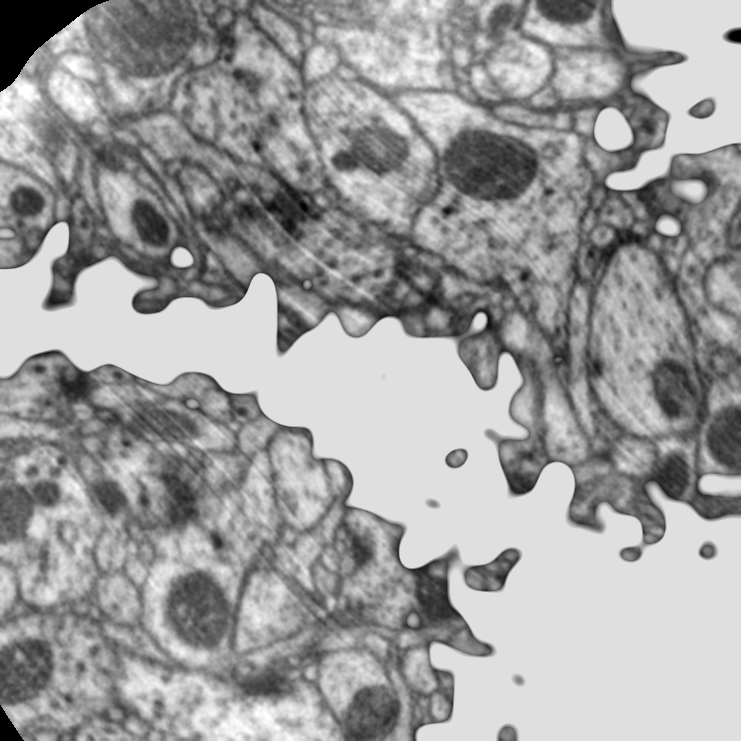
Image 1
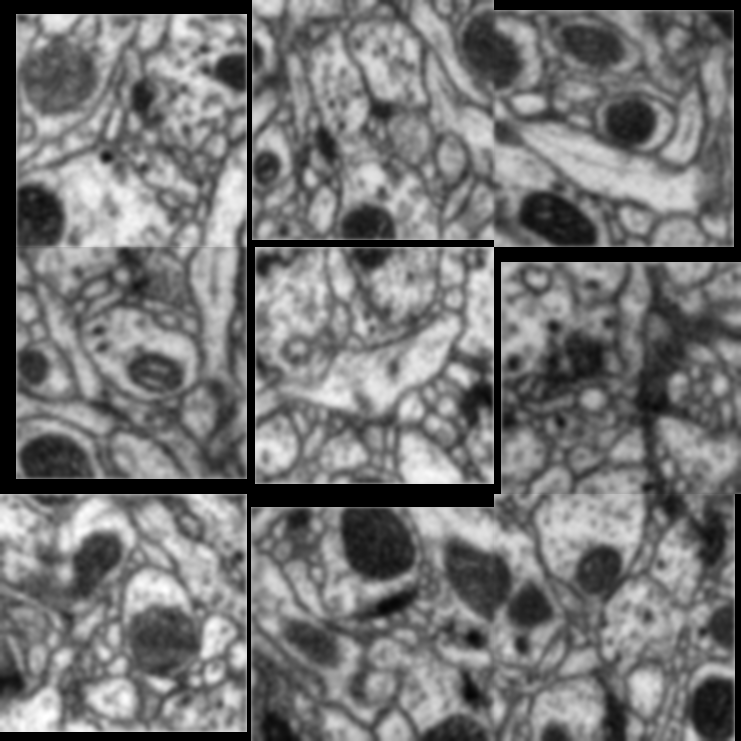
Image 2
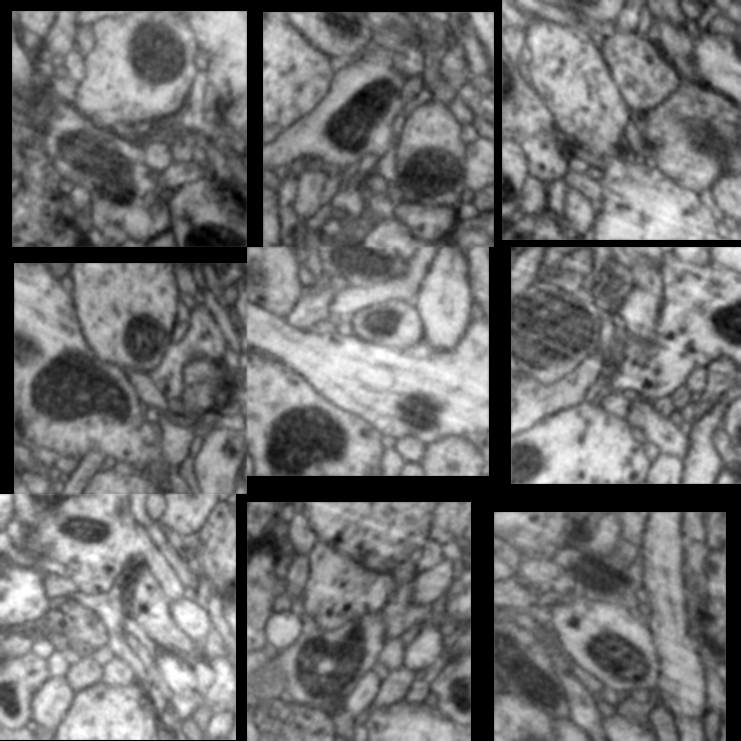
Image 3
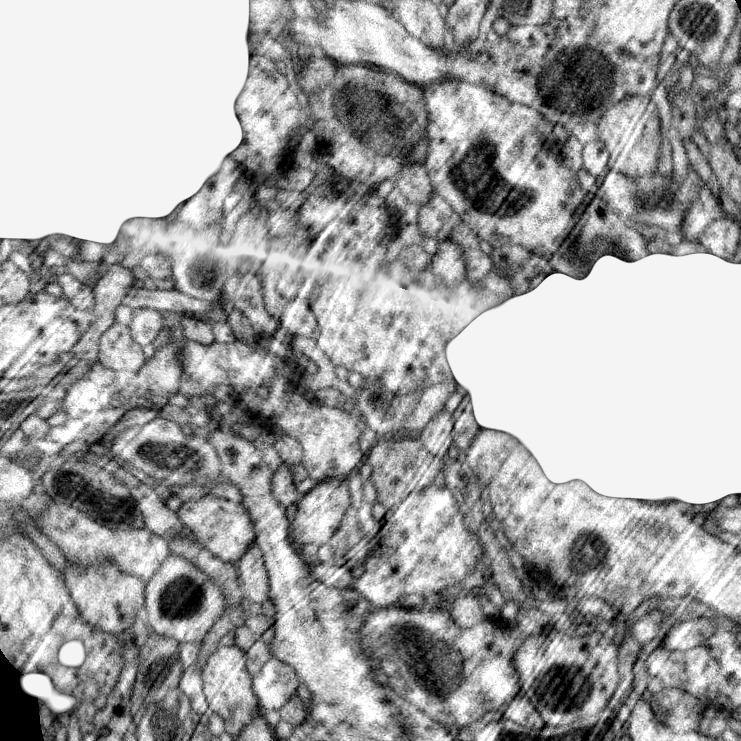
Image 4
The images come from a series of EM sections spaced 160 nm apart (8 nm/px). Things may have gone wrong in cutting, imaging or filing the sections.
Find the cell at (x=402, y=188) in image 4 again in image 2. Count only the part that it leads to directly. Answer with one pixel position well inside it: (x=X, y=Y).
(x=451, y=159)

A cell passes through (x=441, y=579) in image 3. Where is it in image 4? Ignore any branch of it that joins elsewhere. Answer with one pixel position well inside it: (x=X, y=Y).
(x=448, y=263)

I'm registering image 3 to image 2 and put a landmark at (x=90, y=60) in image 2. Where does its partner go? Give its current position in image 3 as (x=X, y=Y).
(x=581, y=314)

